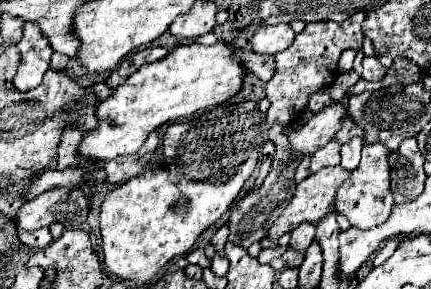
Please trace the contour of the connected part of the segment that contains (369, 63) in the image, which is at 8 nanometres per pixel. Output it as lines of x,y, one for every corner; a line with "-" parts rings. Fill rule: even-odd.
365,56
363,58
363,74
361,74
361,78
369,80
369,82
375,82
381,76
385,76
385,68
381,66
381,62
375,56

